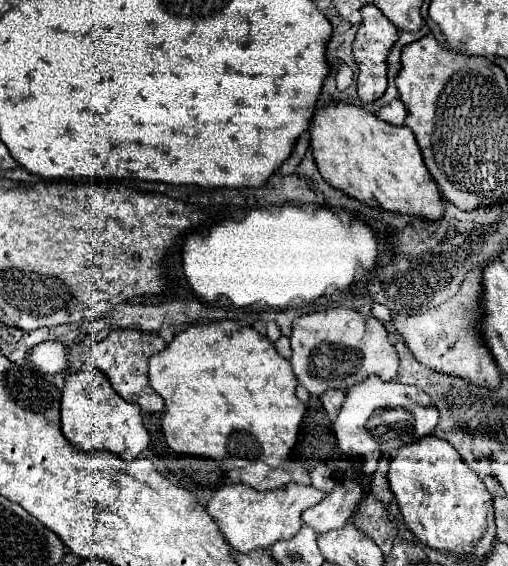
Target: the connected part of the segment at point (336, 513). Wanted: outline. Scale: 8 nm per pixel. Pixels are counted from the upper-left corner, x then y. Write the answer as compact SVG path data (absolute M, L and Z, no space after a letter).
M354 480L340 482L334 486L334 490L328 496L324 496L322 502L302 512L302 522L314 528L316 532L342 528L350 520L356 502L360 498L362 498L362 488Z

